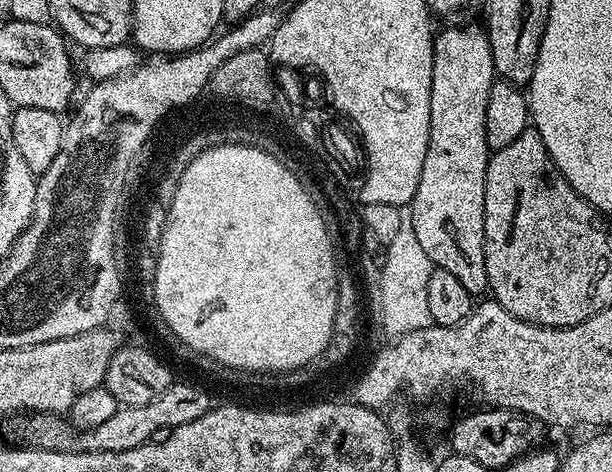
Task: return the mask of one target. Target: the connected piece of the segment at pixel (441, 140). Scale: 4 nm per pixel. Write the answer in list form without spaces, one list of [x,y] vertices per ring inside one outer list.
[[[467,23],[464,27],[447,27],[434,36],[435,52],[433,53],[433,89],[431,90],[431,124],[429,125],[429,149],[425,153],[425,165],[421,169],[421,181],[417,185],[417,193],[411,198],[409,210],[413,217],[413,233],[417,233],[417,241],[425,253],[429,253],[435,267],[445,269],[445,273],[453,273],[465,289],[469,289],[472,297],[479,297],[482,291],[488,290],[487,274],[485,273],[485,245],[483,244],[483,214],[485,213],[485,177],[487,176],[487,160],[489,152],[485,141],[485,105],[489,101],[489,89],[497,78],[493,65],[493,53],[489,49],[487,32],[482,26]]]

